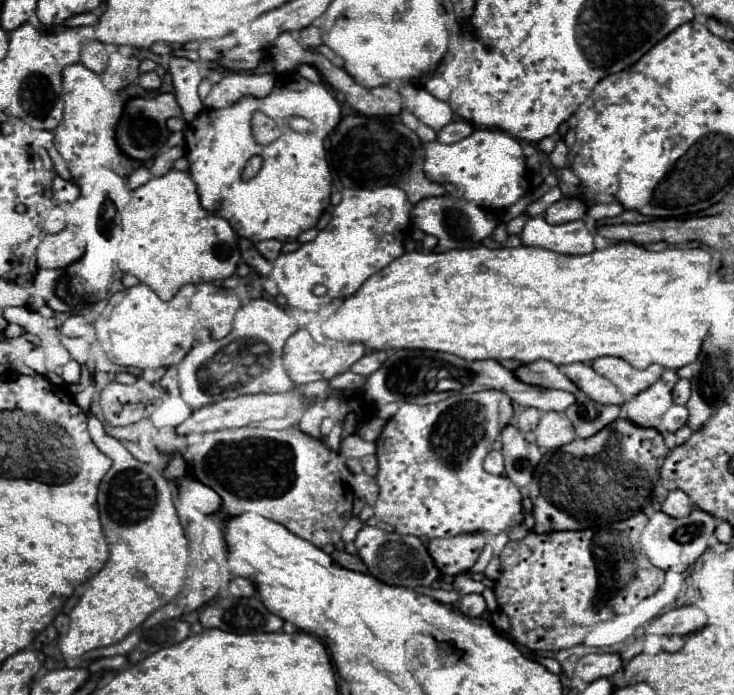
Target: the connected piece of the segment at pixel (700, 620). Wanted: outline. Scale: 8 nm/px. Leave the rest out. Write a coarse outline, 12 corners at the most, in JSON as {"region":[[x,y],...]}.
{"region":[[696,605],[676,607],[648,623],[646,633],[690,635],[708,623]]}

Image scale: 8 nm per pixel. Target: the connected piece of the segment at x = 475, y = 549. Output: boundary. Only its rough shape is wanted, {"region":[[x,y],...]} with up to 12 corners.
{"region":[[484,533],[426,543],[442,575],[470,571],[484,547]]}

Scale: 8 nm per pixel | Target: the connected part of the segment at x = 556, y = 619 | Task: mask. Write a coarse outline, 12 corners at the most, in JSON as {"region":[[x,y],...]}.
{"region":[[636,535],[508,541],[498,583],[514,643],[560,651],[664,583]]}

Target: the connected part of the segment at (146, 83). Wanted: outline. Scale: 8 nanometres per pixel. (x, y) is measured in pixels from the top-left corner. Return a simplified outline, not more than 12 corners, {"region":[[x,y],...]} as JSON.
{"region":[[156,71],[140,75],[138,85],[158,91],[162,79]]}

